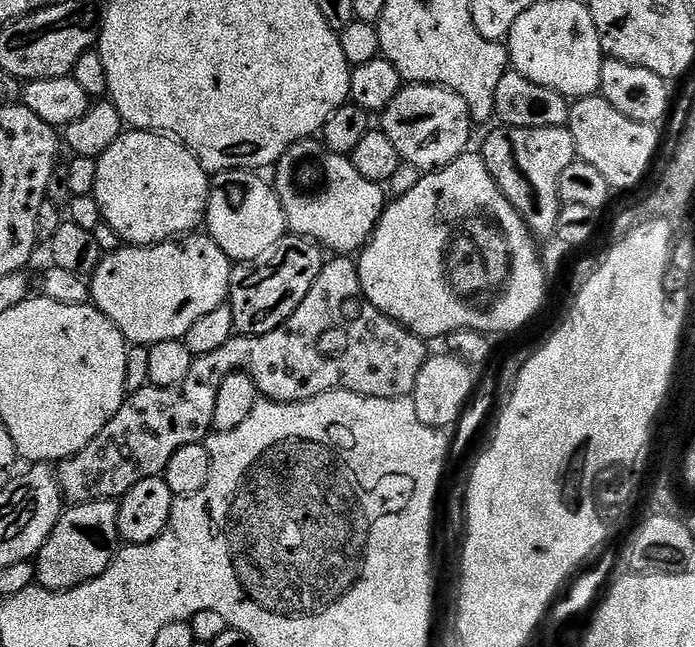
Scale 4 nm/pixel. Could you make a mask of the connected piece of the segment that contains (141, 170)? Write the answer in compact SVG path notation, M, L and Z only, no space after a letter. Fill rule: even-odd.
M125 131L124 135L96 160L98 178L95 198L105 225L109 224L128 246L151 246L195 233L208 214L210 173L179 140L158 132Z

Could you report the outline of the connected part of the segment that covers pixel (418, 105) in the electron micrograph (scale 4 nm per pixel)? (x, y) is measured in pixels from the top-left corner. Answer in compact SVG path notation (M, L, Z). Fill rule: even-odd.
M408 84L401 87L394 102L390 102L388 109L382 113L382 120L384 120L382 130L386 138L394 142L394 150L398 150L401 161L412 164L424 174L444 168L469 151L468 139L472 136L472 128L474 129L474 121L468 112L466 102L462 102L462 98L449 88L437 88L435 84Z

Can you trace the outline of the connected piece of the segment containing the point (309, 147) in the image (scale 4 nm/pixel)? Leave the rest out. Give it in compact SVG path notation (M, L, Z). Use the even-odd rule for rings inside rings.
M319 139L300 140L274 166L276 196L286 214L288 232L314 240L332 254L356 254L372 239L386 207L383 187L358 174L348 156L330 152Z

